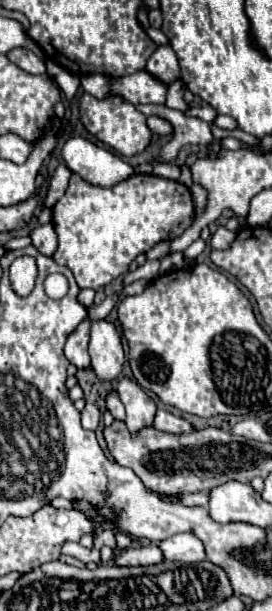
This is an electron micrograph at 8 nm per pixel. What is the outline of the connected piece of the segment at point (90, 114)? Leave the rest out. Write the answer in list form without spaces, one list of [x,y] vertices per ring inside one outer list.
[[[84,92],[78,106],[80,106],[80,122],[84,124],[84,128],[92,136],[96,136],[100,142],[114,148],[118,154],[134,156],[134,154],[140,154],[148,148],[150,128],[146,126],[146,116],[142,112],[138,112],[130,102],[120,98],[118,94],[108,94],[104,98],[94,98],[94,96]]]

